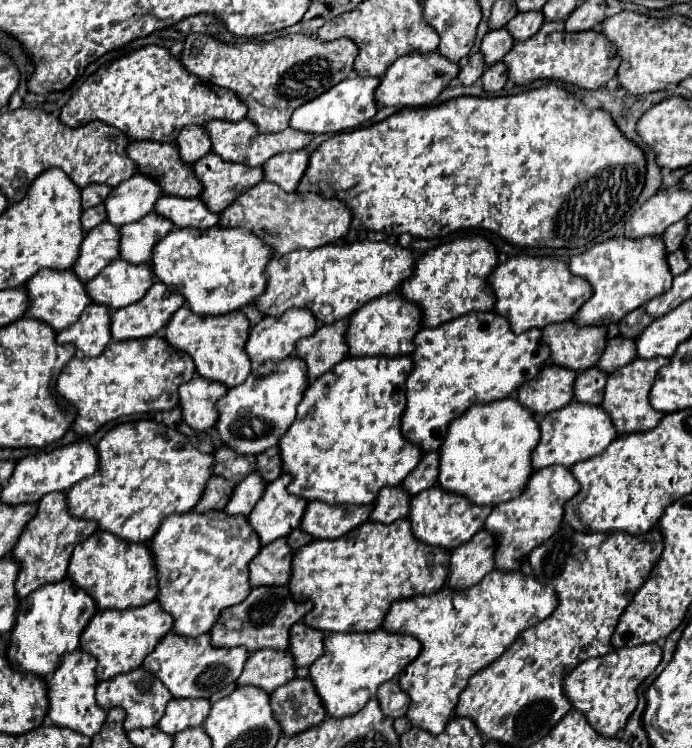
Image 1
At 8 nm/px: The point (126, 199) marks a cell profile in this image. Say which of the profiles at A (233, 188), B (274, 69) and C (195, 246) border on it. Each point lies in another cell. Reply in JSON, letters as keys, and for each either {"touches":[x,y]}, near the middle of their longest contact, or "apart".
{"A":"apart","B":"apart","C":"apart"}

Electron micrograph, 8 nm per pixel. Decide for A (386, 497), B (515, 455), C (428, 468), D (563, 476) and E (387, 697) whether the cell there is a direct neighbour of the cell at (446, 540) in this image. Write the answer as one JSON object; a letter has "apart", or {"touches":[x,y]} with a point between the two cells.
{"A":{"touches":[409,506]},"B":{"touches":[464,496]},"C":{"touches":[425,489]},"D":{"touches":[487,516]},"E":"apart"}

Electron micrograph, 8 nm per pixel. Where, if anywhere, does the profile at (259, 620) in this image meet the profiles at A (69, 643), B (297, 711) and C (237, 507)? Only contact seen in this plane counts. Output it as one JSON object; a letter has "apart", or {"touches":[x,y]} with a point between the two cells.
{"A":"apart","B":"apart","C":"apart"}

